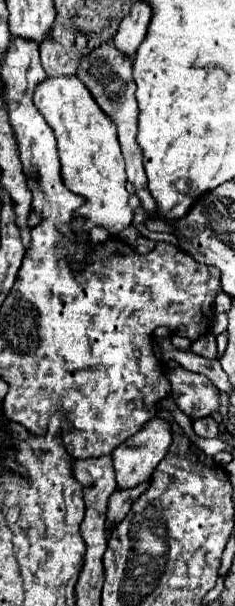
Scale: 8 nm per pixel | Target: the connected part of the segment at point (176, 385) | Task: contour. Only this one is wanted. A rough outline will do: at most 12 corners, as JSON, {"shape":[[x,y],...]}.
{"shape":[[183,367],[167,371],[179,409],[191,419],[219,409],[219,389]]}

